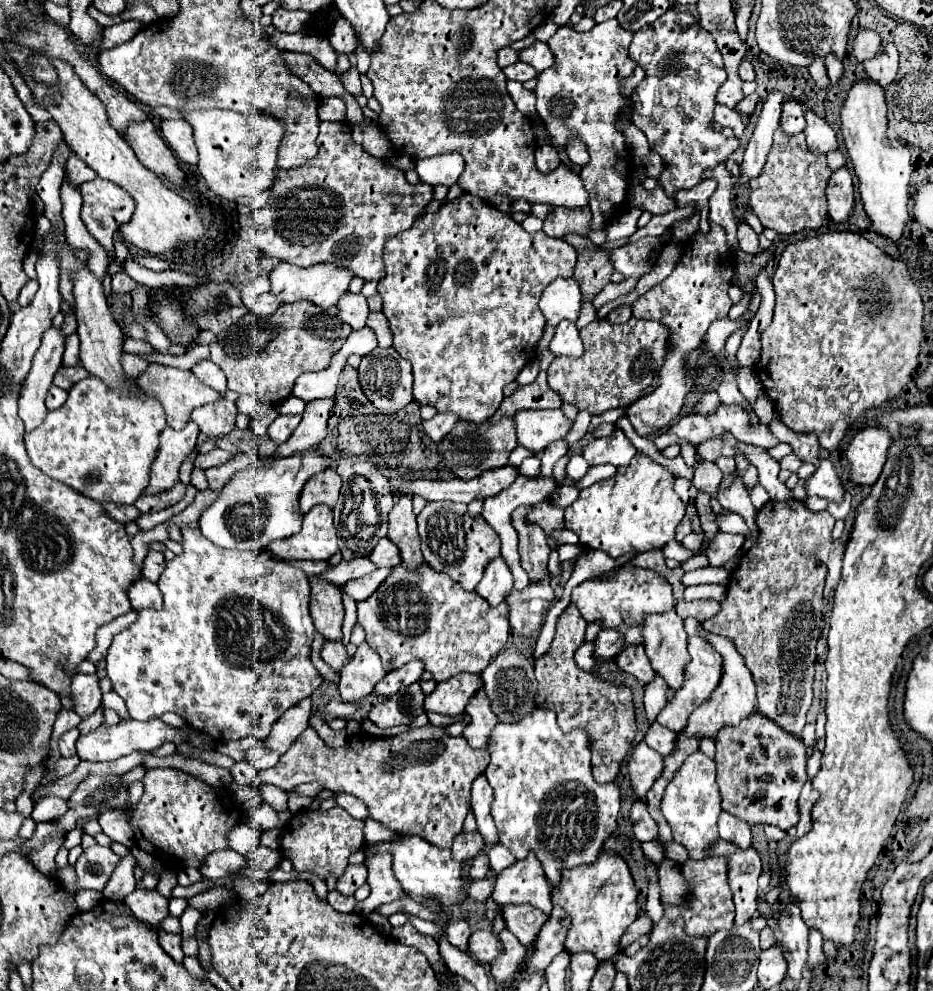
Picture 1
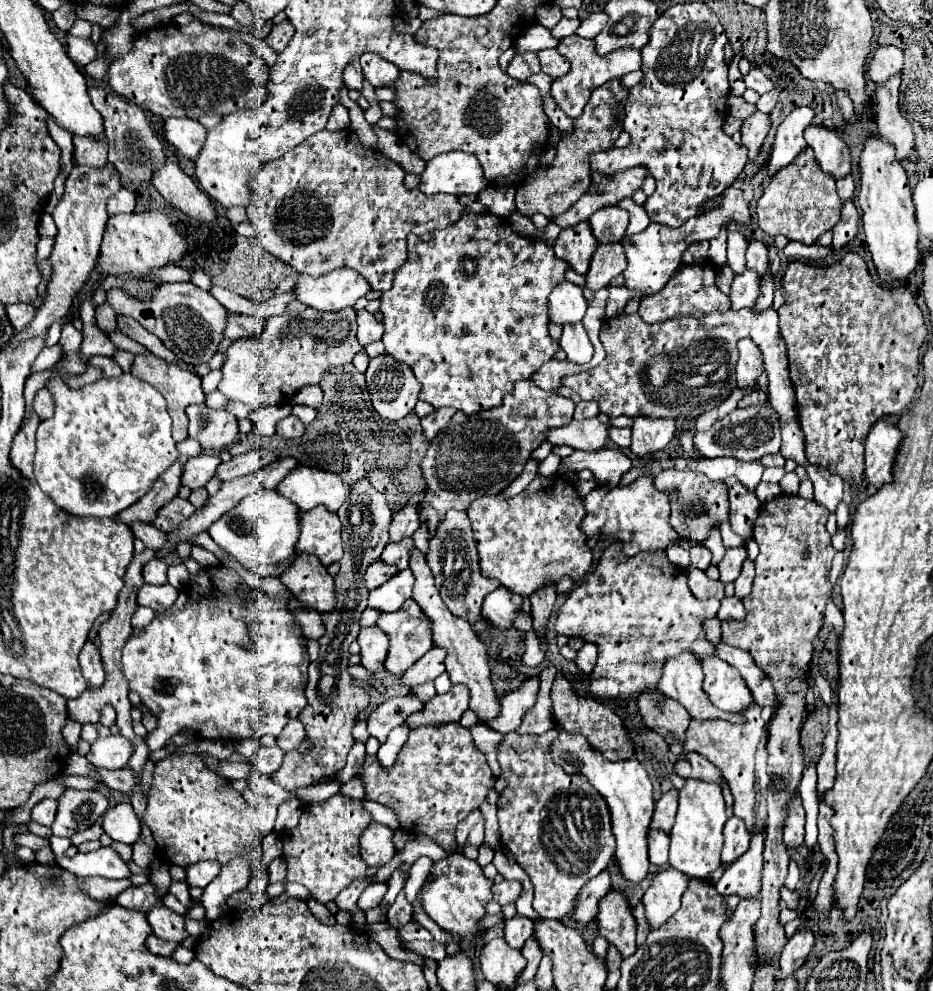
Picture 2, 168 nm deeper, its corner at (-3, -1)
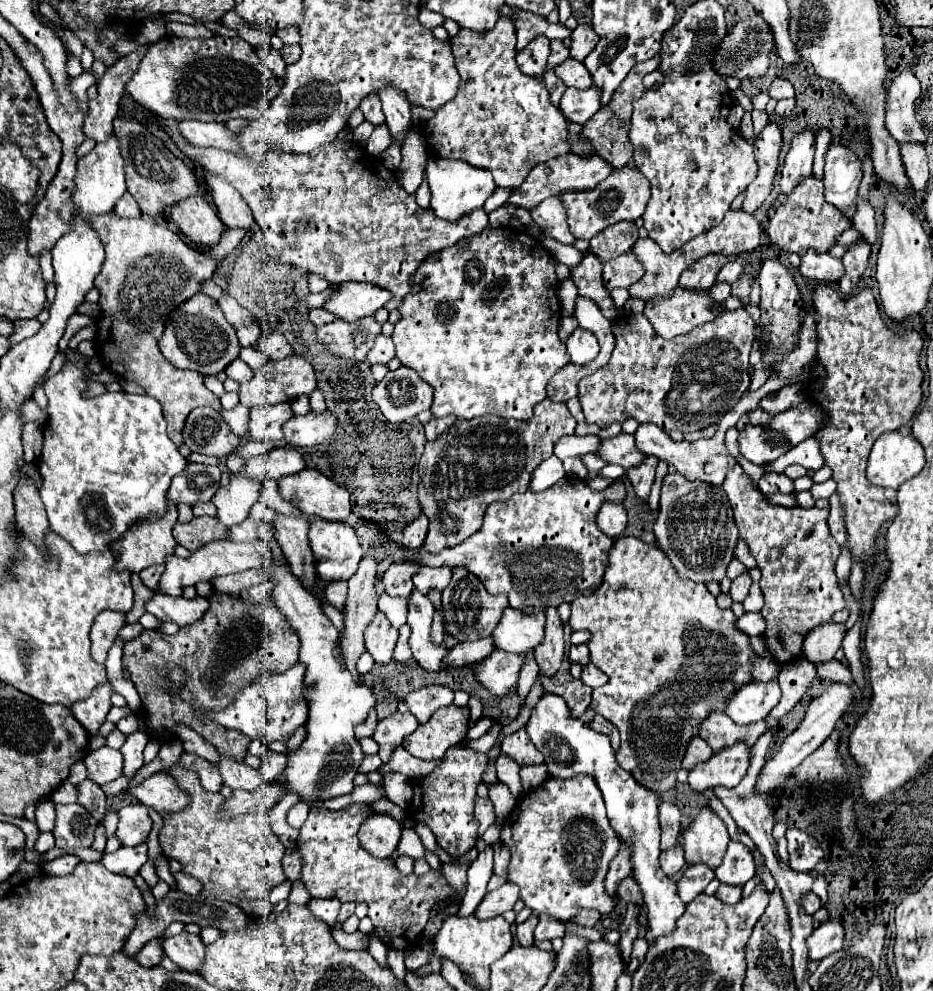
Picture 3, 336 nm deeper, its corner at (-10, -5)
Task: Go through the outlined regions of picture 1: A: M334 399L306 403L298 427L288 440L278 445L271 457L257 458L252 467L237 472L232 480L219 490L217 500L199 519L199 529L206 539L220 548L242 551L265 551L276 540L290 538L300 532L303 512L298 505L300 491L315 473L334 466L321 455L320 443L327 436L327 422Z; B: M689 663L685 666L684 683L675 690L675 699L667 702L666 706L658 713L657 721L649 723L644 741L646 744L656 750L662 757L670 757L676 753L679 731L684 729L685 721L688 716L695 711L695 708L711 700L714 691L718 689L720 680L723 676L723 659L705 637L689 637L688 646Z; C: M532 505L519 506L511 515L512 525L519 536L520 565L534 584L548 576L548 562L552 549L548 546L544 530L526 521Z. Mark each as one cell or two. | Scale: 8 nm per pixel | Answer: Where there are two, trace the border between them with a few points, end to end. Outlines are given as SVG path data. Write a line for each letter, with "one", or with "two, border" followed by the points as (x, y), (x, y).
A: two, border (318, 447), (316, 446), (304, 454), (292, 454), (288, 457), (277, 459), (270, 458)
B: two, border (657, 720), (660, 724), (677, 732)
C: one

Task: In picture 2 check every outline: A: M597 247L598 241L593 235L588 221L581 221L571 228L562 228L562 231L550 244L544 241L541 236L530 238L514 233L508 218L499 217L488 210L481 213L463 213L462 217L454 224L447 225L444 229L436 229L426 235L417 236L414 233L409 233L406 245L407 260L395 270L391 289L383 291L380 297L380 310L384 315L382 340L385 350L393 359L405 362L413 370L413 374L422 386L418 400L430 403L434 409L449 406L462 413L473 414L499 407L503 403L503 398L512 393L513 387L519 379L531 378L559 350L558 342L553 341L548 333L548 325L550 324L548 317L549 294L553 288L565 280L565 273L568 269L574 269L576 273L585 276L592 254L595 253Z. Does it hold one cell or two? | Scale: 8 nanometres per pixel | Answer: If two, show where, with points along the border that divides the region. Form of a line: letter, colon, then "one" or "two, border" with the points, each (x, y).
A: two, border (552, 244), (553, 252), (559, 258), (562, 258), (570, 268)

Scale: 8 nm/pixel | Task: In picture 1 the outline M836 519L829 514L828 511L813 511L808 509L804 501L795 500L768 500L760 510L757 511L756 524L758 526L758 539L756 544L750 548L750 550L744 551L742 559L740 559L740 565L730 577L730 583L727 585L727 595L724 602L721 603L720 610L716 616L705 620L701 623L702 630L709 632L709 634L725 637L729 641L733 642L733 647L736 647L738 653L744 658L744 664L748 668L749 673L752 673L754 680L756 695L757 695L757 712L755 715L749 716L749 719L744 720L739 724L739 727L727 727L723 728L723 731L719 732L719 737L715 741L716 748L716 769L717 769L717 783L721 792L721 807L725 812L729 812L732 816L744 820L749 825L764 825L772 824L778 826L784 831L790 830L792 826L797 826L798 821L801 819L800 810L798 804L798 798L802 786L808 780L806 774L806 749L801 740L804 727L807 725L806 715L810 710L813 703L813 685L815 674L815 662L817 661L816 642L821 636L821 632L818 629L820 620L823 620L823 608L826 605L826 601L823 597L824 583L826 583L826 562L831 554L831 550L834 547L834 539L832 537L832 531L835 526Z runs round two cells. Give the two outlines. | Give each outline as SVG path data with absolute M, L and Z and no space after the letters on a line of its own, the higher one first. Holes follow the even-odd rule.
M768 500L757 511L756 524L758 539L750 550L744 551L740 565L730 577L727 595L716 616L701 623L702 630L709 634L725 637L733 642L744 664L752 673L757 695L757 712L771 720L787 735L801 739L807 725L806 715L813 703L815 662L817 661L816 642L821 636L818 629L823 620L823 597L826 583L826 562L834 547L832 531L836 519L828 511L808 509L804 501Z
M758 712L739 727L723 728L715 741L717 783L721 807L749 825L772 824L784 831L801 819L798 798L808 780L803 740L787 735Z

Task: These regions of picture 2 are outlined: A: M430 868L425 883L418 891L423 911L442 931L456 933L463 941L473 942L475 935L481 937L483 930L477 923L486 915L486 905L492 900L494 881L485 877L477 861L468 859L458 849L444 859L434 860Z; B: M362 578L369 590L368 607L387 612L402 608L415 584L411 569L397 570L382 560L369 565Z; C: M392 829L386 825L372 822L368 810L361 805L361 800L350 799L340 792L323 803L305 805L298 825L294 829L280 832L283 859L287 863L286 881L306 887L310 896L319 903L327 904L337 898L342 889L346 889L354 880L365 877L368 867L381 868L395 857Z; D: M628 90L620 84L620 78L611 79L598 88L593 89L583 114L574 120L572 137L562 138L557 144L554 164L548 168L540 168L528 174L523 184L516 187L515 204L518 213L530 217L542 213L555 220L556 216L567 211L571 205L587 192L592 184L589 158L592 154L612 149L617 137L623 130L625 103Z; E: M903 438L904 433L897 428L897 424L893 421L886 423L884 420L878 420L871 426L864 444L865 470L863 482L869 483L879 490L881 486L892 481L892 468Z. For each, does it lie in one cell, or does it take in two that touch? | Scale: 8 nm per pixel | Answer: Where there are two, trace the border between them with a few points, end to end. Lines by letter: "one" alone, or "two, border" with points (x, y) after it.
A: one
B: two, border (398, 572), (384, 583), (369, 590)
C: two, border (372, 824), (363, 831), (359, 838), (360, 856), (367, 868)
D: one
E: one

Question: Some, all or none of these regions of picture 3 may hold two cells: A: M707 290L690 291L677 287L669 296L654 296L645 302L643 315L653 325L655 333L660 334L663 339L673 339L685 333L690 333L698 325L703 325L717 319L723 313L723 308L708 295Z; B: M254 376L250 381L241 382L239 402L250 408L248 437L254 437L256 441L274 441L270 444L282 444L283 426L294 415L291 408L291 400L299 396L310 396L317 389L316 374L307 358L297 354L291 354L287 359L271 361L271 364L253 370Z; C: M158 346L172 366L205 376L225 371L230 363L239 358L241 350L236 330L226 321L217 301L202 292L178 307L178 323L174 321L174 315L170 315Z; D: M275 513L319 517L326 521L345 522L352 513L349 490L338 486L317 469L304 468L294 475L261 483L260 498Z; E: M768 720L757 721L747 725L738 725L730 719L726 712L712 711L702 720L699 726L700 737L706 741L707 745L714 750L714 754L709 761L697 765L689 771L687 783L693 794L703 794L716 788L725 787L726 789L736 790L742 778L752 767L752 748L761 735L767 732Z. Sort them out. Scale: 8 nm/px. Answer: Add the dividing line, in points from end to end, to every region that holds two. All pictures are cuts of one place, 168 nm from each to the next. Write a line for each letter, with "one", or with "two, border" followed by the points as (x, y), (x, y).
A: one
B: two, border (290, 402), (281, 401), (273, 404), (261, 404), (251, 410)
C: one
D: two, border (277, 480), (278, 493), (302, 514)
E: two, border (751, 749), (739, 741), (715, 752)

